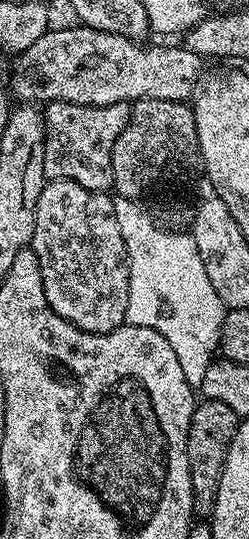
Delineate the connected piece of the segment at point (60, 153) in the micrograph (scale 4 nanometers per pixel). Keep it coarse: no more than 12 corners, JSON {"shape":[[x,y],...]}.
{"shape":[[46,102],[43,176],[114,186],[132,106]]}

